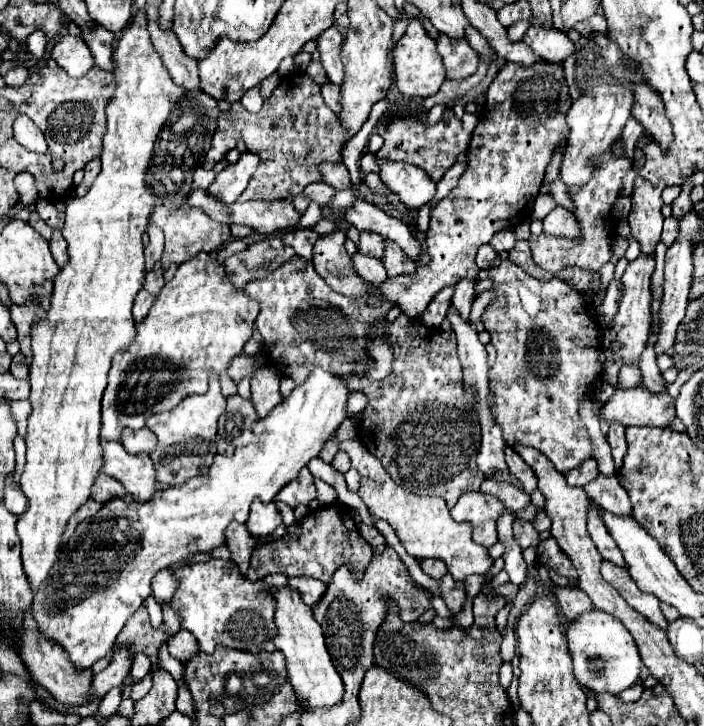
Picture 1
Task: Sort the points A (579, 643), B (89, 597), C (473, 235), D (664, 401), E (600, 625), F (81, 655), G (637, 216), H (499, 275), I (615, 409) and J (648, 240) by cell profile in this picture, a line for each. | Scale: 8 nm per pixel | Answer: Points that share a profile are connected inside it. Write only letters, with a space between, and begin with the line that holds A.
A E
B F
C
D I
G J
H

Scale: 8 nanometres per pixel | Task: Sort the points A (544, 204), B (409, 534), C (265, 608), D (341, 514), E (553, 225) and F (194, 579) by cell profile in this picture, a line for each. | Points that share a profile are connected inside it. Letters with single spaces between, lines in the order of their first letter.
A
B
C F
D
E

